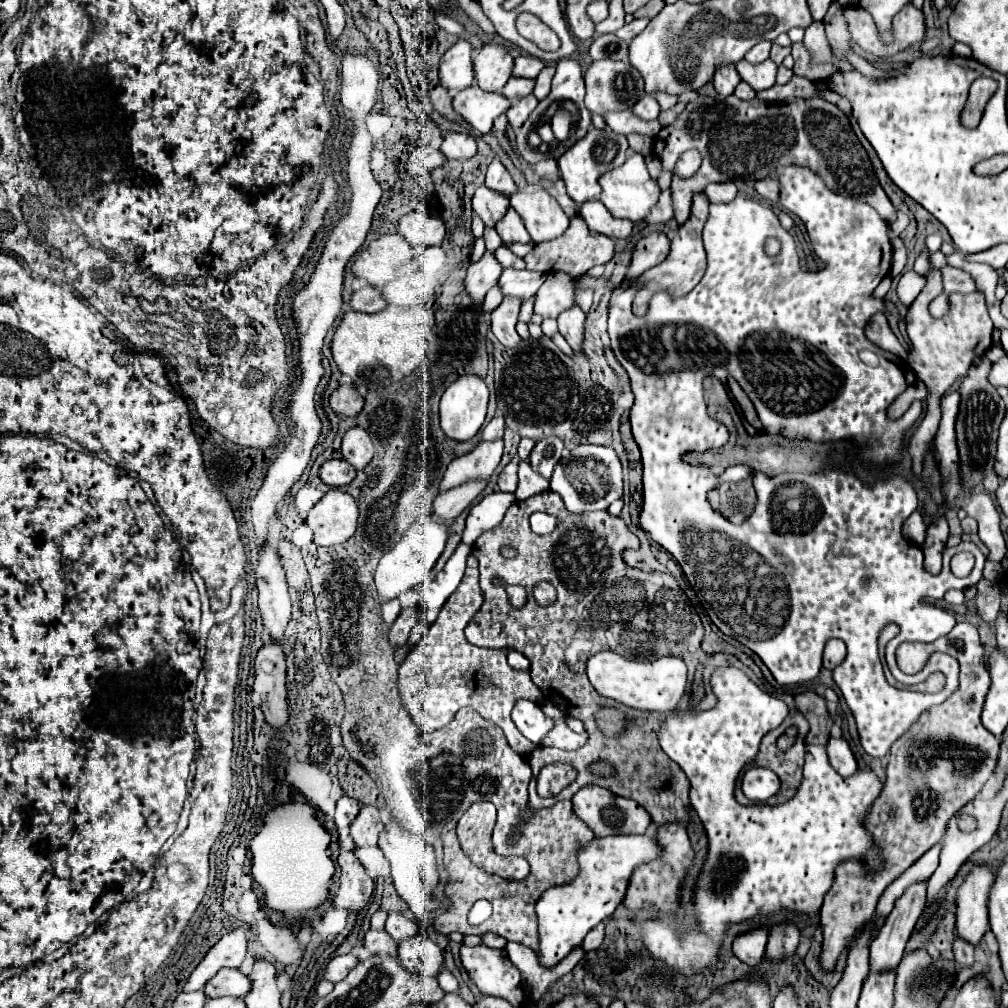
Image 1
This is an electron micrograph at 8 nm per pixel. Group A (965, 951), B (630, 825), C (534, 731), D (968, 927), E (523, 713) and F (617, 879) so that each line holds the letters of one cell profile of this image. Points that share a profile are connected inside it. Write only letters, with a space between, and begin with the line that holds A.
A
B
C E
D
F

